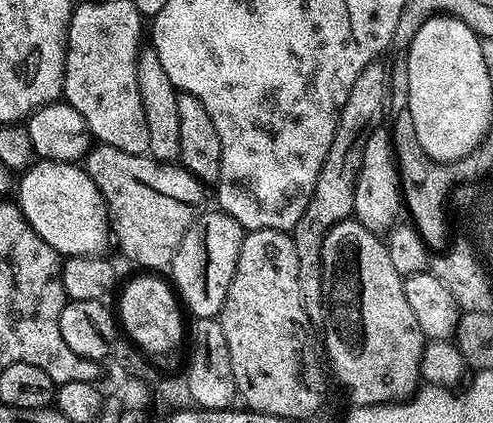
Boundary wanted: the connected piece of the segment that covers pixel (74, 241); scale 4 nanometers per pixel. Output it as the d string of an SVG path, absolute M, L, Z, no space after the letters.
M33 161L18 178L20 198L18 205L24 218L61 256L77 254L99 255L110 242L108 209L102 192L90 180L90 176L74 162Z

